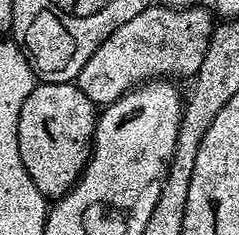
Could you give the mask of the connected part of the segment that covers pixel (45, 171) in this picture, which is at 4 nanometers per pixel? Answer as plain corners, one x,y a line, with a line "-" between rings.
75,83
36,84
21,107
17,123
19,154
29,179
48,199
58,199
78,181
91,158
91,140
95,137
97,107

